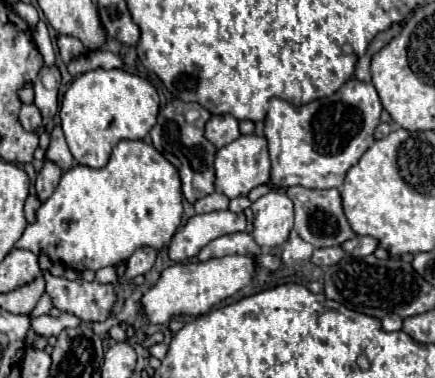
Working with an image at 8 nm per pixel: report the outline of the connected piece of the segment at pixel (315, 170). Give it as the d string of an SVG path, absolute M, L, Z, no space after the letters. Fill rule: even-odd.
M351 78L335 94L313 100L305 106L293 106L283 98L269 100L265 118L265 138L269 142L271 184L289 188L339 188L351 166L375 142L373 132L381 114L381 102L371 84Z

